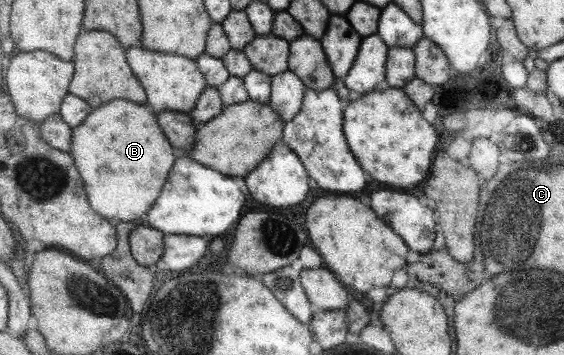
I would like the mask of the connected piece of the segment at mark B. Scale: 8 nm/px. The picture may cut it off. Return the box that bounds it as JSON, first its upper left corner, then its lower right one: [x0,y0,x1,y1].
[69,99,178,222]

